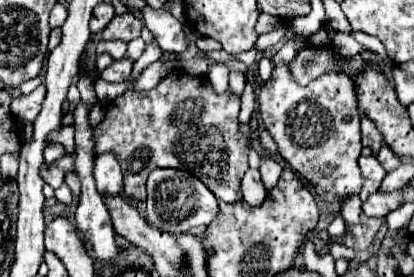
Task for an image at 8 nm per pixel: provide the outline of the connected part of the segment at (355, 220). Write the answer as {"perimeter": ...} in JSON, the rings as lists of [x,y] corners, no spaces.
{"perimeter":[[[352,196],[352,198],[344,200],[342,218],[346,222],[346,234],[340,236],[340,238],[334,238],[334,242],[344,244],[344,246],[348,246],[348,248],[352,248],[356,252],[366,250],[372,244],[376,232],[382,226],[380,218],[368,218],[362,212],[358,196]]]}

